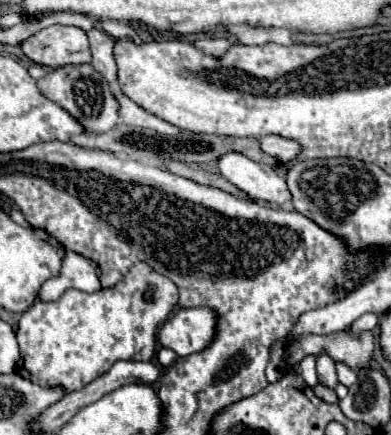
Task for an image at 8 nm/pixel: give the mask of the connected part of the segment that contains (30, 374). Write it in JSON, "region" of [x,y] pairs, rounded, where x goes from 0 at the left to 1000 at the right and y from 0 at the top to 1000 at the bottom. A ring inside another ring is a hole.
{"region":[[[350,609],[350,618],[320,632],[320,641],[309,641],[294,660],[258,664],[248,674],[212,674],[202,664],[176,664],[156,678],[151,692],[115,697],[95,687],[90,701],[74,706],[49,738],[43,779],[54,798],[54,848],[43,853],[64,871],[105,890],[156,885],[166,903],[202,899],[233,876],[243,876],[248,867],[258,867],[263,857],[274,857],[294,830],[309,830],[309,825],[386,830],[402,798],[396,761],[437,729],[448,706],[453,706],[453,660],[427,637],[391,637],[391,628],[381,628],[381,609]],[[371,646],[381,646],[381,655],[391,655],[396,664],[396,687],[386,697],[366,687]]]}

